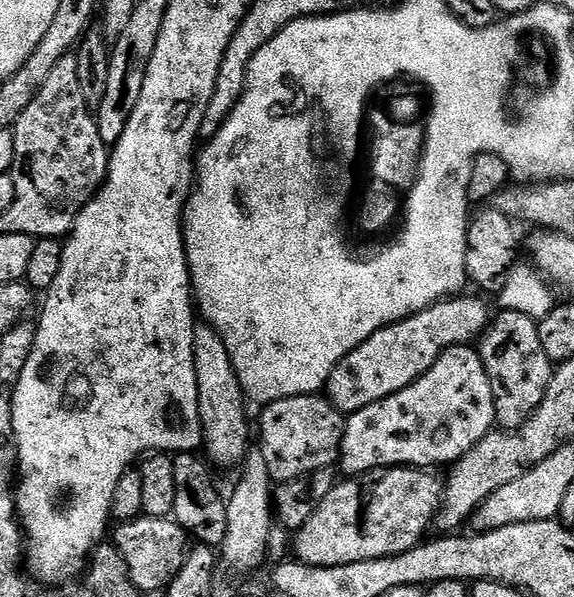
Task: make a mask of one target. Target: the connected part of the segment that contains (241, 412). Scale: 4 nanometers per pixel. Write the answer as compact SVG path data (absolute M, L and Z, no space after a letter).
M195 326L192 357L196 365L202 437L204 451L207 451L205 454L218 463L241 464L246 458L246 452L252 447L252 423L251 420L250 423L246 420L247 404L244 402L240 381L236 377L236 369L232 365L232 357L228 357L228 349L224 349L224 341L215 327Z

